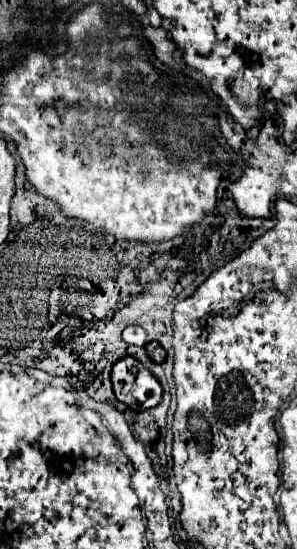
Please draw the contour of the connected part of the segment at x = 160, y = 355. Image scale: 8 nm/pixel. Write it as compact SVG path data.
M148 342L146 344L146 350L148 350L148 356L154 360L154 362L164 362L166 360L166 350L158 344L158 342Z

